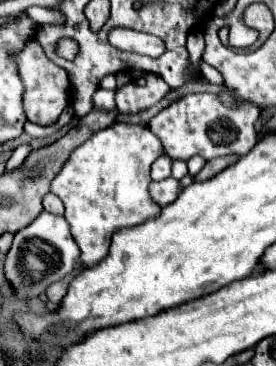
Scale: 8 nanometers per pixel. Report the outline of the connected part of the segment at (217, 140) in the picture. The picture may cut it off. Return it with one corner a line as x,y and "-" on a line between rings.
198,93
198,95
184,95
182,99
170,103
166,109
162,109
158,115
154,115
150,119
148,127
152,129
152,133
156,133
160,137
168,157
188,161
192,155
202,155
208,161
208,159
230,155
230,153
246,155
258,141
258,135
256,135
256,129
254,129
258,117
260,117
260,109
252,103
240,103
238,107
228,109
218,101
218,97
214,93

